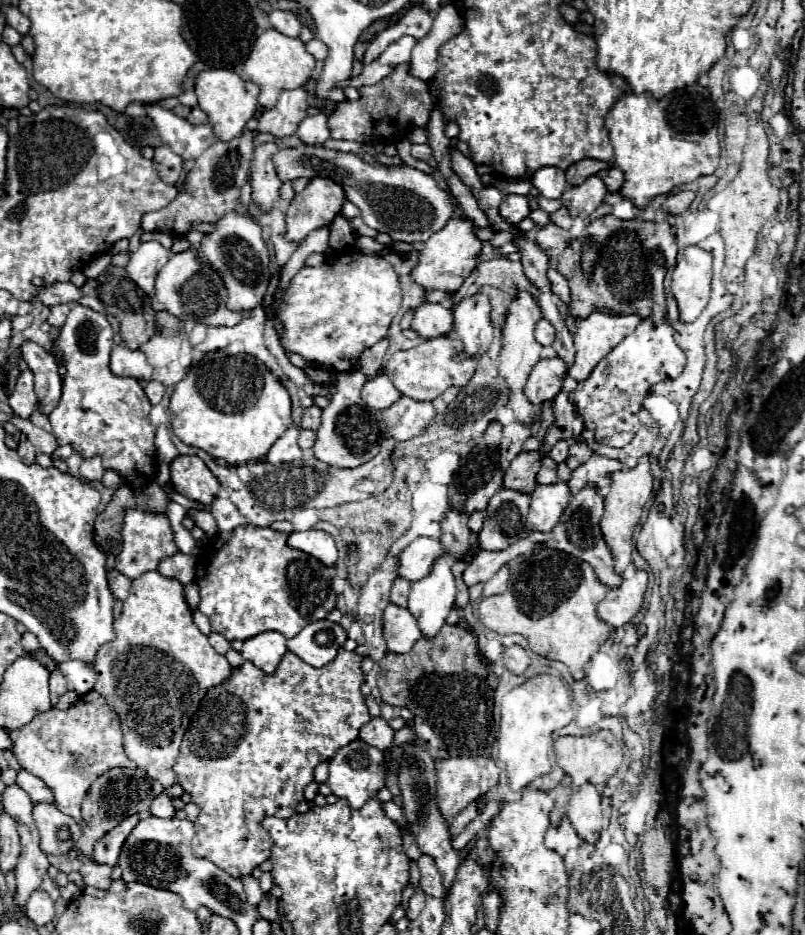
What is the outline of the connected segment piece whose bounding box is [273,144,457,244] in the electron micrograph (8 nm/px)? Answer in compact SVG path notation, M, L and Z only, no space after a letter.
M299 144L295 148L281 148L273 156L273 164L281 182L293 182L303 176L309 180L315 176L333 178L337 184L343 186L347 200L351 200L361 210L361 218L367 226L383 234L389 234L393 240L399 242L425 242L433 232L445 226L445 222L455 214L457 208L457 204L451 200L451 194L447 190L441 190L431 174L405 164L369 166L355 154L345 154L323 146L307 144Z

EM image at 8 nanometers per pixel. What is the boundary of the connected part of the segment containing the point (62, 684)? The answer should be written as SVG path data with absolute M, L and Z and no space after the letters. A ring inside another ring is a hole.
M55 668L55 670L51 672L49 688L51 688L51 700L53 700L53 706L55 706L55 704L57 704L57 698L59 698L61 694L67 692L67 682L65 682L65 676L61 674L59 668Z

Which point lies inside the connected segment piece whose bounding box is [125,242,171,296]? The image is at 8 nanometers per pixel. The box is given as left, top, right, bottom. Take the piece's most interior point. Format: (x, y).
(144, 266)

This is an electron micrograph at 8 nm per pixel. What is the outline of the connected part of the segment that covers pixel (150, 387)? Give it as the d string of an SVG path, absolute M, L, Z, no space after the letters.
M151 380L151 382L147 382L147 386L145 386L145 394L147 394L149 402L155 406L155 404L161 402L161 398L163 398L163 394L165 394L165 386L163 386L161 382L157 382L157 380Z

